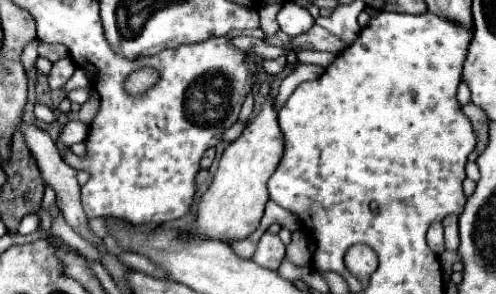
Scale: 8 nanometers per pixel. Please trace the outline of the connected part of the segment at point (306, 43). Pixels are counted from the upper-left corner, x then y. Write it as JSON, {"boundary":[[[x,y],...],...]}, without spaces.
{"boundary":[[[314,25],[310,31],[293,38],[291,50],[295,47],[304,47],[312,51],[330,51],[330,53],[338,55],[344,51],[346,43],[342,43],[330,31]]]}

